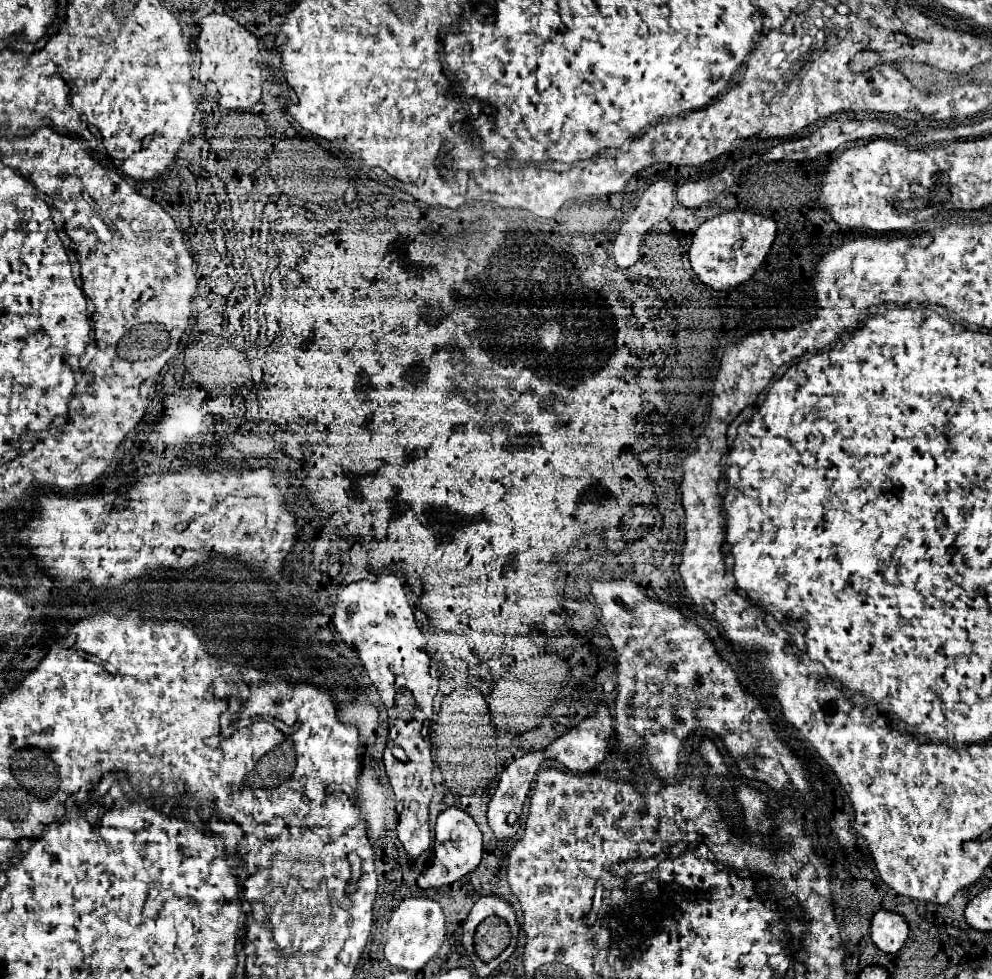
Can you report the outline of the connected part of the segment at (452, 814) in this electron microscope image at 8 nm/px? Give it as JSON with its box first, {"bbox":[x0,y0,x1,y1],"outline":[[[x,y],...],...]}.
{"bbox":[417,807,483,889],"outline":[[[447,807],[437,817],[435,841],[433,841],[433,859],[423,869],[423,873],[419,875],[417,885],[421,889],[451,885],[451,883],[459,881],[463,875],[467,875],[469,871],[473,871],[481,861],[481,855],[483,855],[483,839],[481,839],[481,831],[475,825],[473,817],[469,817],[469,813],[465,813],[457,807]]]}

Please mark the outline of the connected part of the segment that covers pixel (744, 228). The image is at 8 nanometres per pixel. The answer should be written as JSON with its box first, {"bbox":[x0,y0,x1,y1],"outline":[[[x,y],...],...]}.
{"bbox":[691,211,777,289],"outline":[[[725,211],[713,219],[707,219],[693,235],[691,243],[691,267],[699,279],[717,289],[729,289],[739,283],[745,283],[755,269],[763,263],[771,243],[775,241],[777,223],[771,217],[763,217],[751,211]]]}

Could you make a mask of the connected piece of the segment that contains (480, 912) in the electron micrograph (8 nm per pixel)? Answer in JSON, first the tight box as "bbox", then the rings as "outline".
{"bbox":[461,895,515,961],"outline":[[[491,895],[491,897],[481,897],[479,901],[475,901],[475,905],[471,907],[471,911],[469,911],[469,915],[467,915],[465,923],[463,923],[463,935],[461,935],[461,943],[463,943],[465,951],[469,953],[471,961],[477,961],[477,957],[473,953],[473,933],[475,933],[475,927],[479,925],[479,921],[483,921],[483,919],[487,919],[491,915],[503,917],[507,921],[515,919],[515,913],[513,913],[511,905],[505,899],[501,899],[501,897],[493,897]]]}

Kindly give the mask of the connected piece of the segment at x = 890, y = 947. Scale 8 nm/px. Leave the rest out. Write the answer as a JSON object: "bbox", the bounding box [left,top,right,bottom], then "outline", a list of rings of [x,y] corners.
{"bbox":[871,909,909,953],"outline":[[[885,909],[873,915],[871,937],[873,937],[873,943],[883,953],[897,953],[907,941],[907,935],[909,935],[909,925],[903,915],[885,911]]]}

